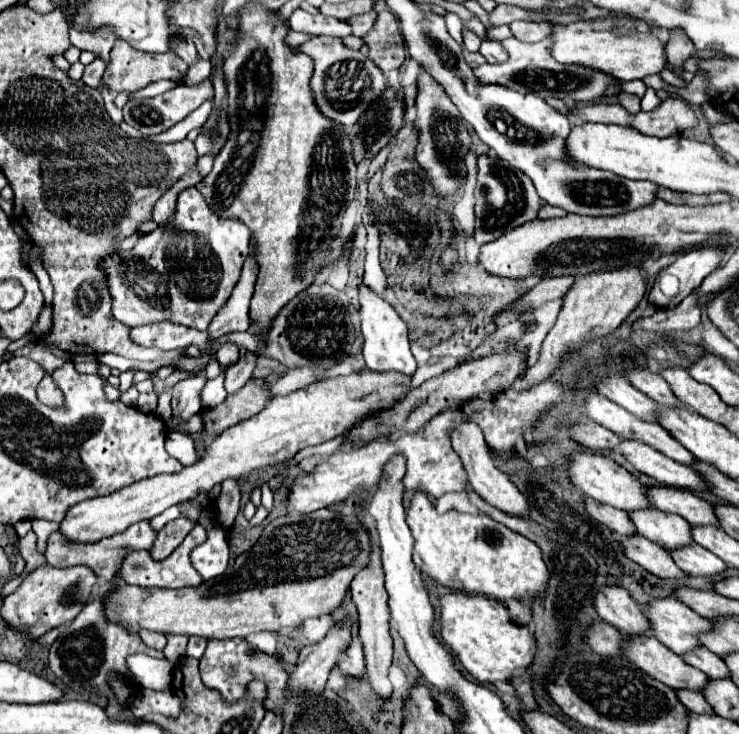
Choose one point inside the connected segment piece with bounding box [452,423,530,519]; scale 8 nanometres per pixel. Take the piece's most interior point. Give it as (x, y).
(486, 479)

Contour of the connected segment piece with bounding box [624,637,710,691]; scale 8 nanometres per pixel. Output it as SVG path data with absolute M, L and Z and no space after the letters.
M632 637L630 649L626 649L624 655L650 677L666 683L672 689L702 691L710 681L706 673L690 667L676 653L670 653L670 649L660 645L656 637Z

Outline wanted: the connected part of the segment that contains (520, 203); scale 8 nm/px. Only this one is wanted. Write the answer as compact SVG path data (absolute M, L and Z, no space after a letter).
M480 155L478 157L478 175L476 175L476 227L474 227L474 239L476 243L490 243L504 235L506 231L532 221L538 217L538 211L546 205L534 189L534 183L530 177L526 177L522 171L514 169L510 163L502 159L492 159L490 155Z

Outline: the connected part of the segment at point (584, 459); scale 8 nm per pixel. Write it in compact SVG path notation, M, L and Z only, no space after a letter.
M574 453L570 457L570 481L586 495L592 497L604 505L622 509L626 513L630 511L638 511L638 509L650 509L650 501L648 501L648 493L646 493L646 485L634 477L630 471L626 471L624 467L620 467L618 463L614 463L608 457L602 455L594 455L594 453Z

